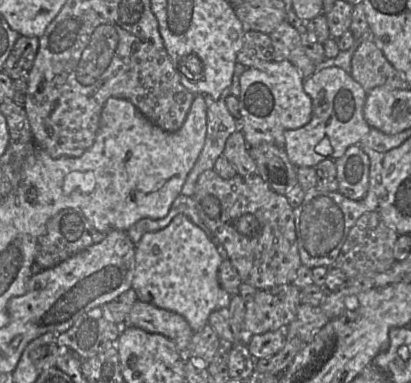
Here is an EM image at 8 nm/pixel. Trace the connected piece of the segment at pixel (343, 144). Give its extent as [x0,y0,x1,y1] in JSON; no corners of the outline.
[284,66,372,168]

